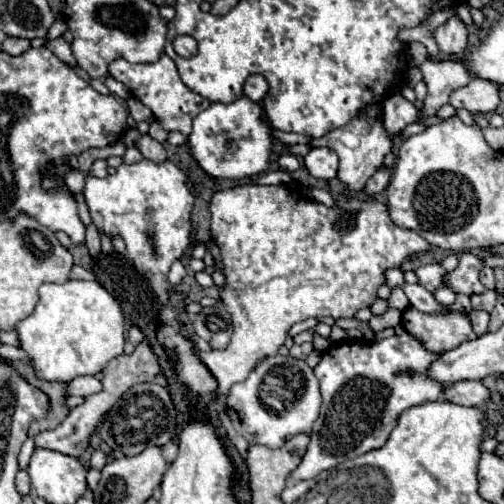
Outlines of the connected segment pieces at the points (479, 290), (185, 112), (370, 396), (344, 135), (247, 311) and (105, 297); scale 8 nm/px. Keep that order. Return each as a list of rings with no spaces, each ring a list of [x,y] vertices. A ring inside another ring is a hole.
[[[463,252],[459,256],[459,264],[455,270],[447,272],[443,276],[443,282],[447,288],[451,288],[455,294],[483,294],[485,286],[479,282],[479,270],[483,268],[481,258],[471,254],[471,252]]]
[[[161,54],[159,60],[151,62],[151,64],[131,64],[131,62],[119,58],[119,60],[111,62],[109,76],[113,76],[119,82],[123,82],[129,88],[129,92],[153,112],[155,120],[167,132],[181,132],[181,134],[189,136],[191,134],[191,122],[193,122],[193,118],[199,112],[207,110],[207,106],[211,106],[209,100],[205,100],[199,94],[191,92],[181,82],[181,78],[177,74],[177,68],[175,68],[175,62],[167,54]]]
[[[407,332],[369,344],[343,342],[325,350],[321,362],[313,368],[321,386],[323,406],[311,430],[307,452],[289,478],[309,480],[345,460],[381,448],[403,410],[423,402],[437,402],[445,386],[423,374],[435,358],[437,354],[425,350],[421,342]],[[401,370],[415,370],[415,376],[403,376],[399,374]]]
[[[371,104],[371,106],[367,106],[367,116],[365,118],[361,118],[361,120],[353,118],[347,126],[343,126],[339,130],[331,130],[323,138],[313,138],[309,142],[309,146],[325,146],[327,144],[331,150],[337,152],[337,156],[339,156],[337,178],[351,194],[361,192],[365,188],[365,182],[383,164],[385,154],[391,152],[391,138],[383,130],[381,120],[375,120],[379,116],[379,108],[381,108],[381,104]]]
[[[235,186],[235,188],[229,188],[229,190],[221,190],[221,192],[215,192],[213,198],[211,198],[211,238],[213,242],[219,246],[221,250],[221,256],[223,256],[223,264],[225,264],[225,274],[227,274],[227,282],[225,282],[225,288],[221,292],[221,302],[225,304],[225,308],[231,312],[231,318],[233,318],[233,324],[235,324],[235,330],[233,330],[233,336],[231,336],[231,342],[227,346],[227,350],[219,352],[219,350],[209,350],[209,352],[203,352],[199,348],[195,348],[195,356],[207,366],[207,370],[211,370],[211,374],[215,376],[217,380],[217,388],[215,388],[215,394],[213,398],[219,402],[219,404],[225,404],[227,400],[227,394],[231,390],[233,384],[237,382],[243,382],[247,378],[247,374],[255,368],[255,364],[267,356],[275,356],[279,352],[279,348],[283,346],[285,342],[285,336],[287,336],[287,330],[301,322],[301,320],[307,320],[307,318],[321,318],[321,316],[331,316],[331,318],[353,318],[353,314],[361,308],[369,308],[373,304],[373,300],[377,298],[377,288],[379,284],[385,280],[383,278],[383,272],[387,268],[399,268],[401,262],[409,256],[415,256],[415,254],[421,254],[421,252],[427,252],[431,248],[431,244],[427,240],[423,240],[419,234],[415,234],[413,230],[403,230],[399,226],[395,226],[387,214],[387,206],[377,202],[377,200],[347,200],[347,198],[339,198],[337,202],[337,208],[327,208],[315,200],[307,200],[303,194],[299,192],[293,192],[289,186]]]
[[[67,280],[65,284],[43,284],[41,300],[33,314],[15,324],[19,336],[19,348],[29,356],[29,366],[35,370],[37,378],[47,382],[71,382],[77,376],[97,374],[107,362],[123,352],[125,342],[125,320],[117,300],[99,284],[83,280]]]

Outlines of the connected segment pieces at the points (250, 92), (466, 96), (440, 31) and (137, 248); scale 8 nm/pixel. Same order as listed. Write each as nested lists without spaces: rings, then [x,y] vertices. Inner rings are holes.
[[[255,74],[255,76],[249,76],[249,80],[245,82],[245,90],[243,90],[243,96],[247,96],[249,100],[253,100],[253,102],[261,102],[263,100],[263,96],[265,96],[265,92],[267,92],[267,82],[265,82],[265,78],[263,76],[259,76],[259,74]]]
[[[473,78],[465,88],[459,88],[451,94],[451,102],[449,102],[455,110],[465,108],[471,114],[489,114],[497,108],[499,104],[499,92],[497,86],[493,86],[487,80],[481,78]]]
[[[451,16],[443,26],[435,30],[435,42],[441,54],[463,54],[467,50],[467,28],[457,16]]]
[[[141,160],[137,164],[121,164],[113,176],[105,178],[95,178],[87,174],[85,178],[85,188],[83,188],[83,198],[89,208],[91,220],[97,228],[99,234],[105,234],[109,238],[121,236],[129,260],[137,270],[147,270],[153,274],[167,274],[171,264],[181,258],[185,248],[189,246],[189,230],[191,230],[191,212],[193,212],[193,194],[185,186],[187,176],[173,164],[173,162],[163,162],[155,164],[151,160]]]

